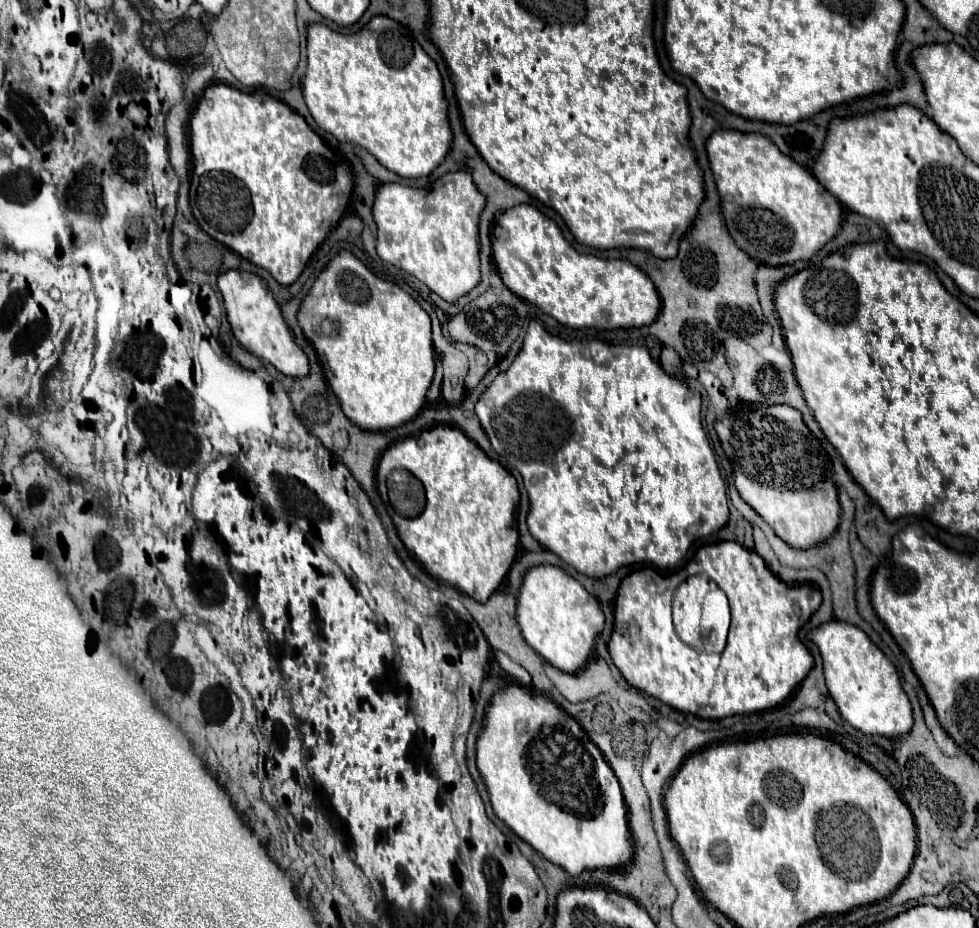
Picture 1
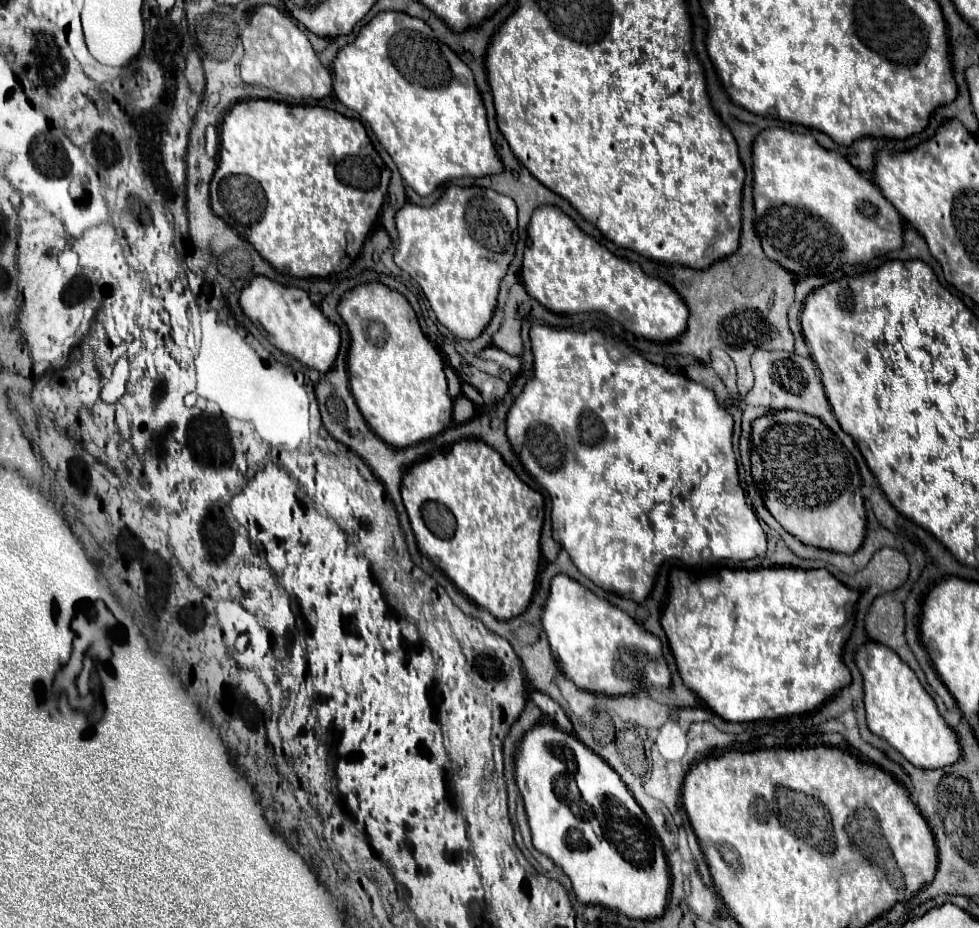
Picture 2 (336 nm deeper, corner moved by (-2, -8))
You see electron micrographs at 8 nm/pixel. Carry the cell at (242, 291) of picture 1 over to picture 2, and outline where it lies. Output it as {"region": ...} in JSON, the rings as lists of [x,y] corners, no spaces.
{"region":[[[256,276],[240,294],[242,312],[252,320],[252,324],[272,340],[272,344],[284,354],[294,356],[304,366],[324,374],[334,364],[340,348],[340,330],[336,324],[326,320],[320,310],[310,302],[308,294],[300,288],[286,288],[272,282],[266,276]]]}

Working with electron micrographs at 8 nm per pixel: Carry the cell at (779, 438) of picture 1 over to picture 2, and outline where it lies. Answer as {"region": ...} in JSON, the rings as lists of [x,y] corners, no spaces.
{"region":[[[778,410],[766,416],[760,416],[752,422],[752,444],[758,444],[756,450],[750,452],[752,462],[752,478],[768,512],[806,546],[816,546],[820,550],[832,550],[842,554],[854,554],[862,540],[866,528],[866,512],[864,498],[860,490],[860,472],[852,458],[852,454],[844,448],[844,444],[836,438],[836,434],[824,426],[818,418],[794,412],[794,410]]]}

